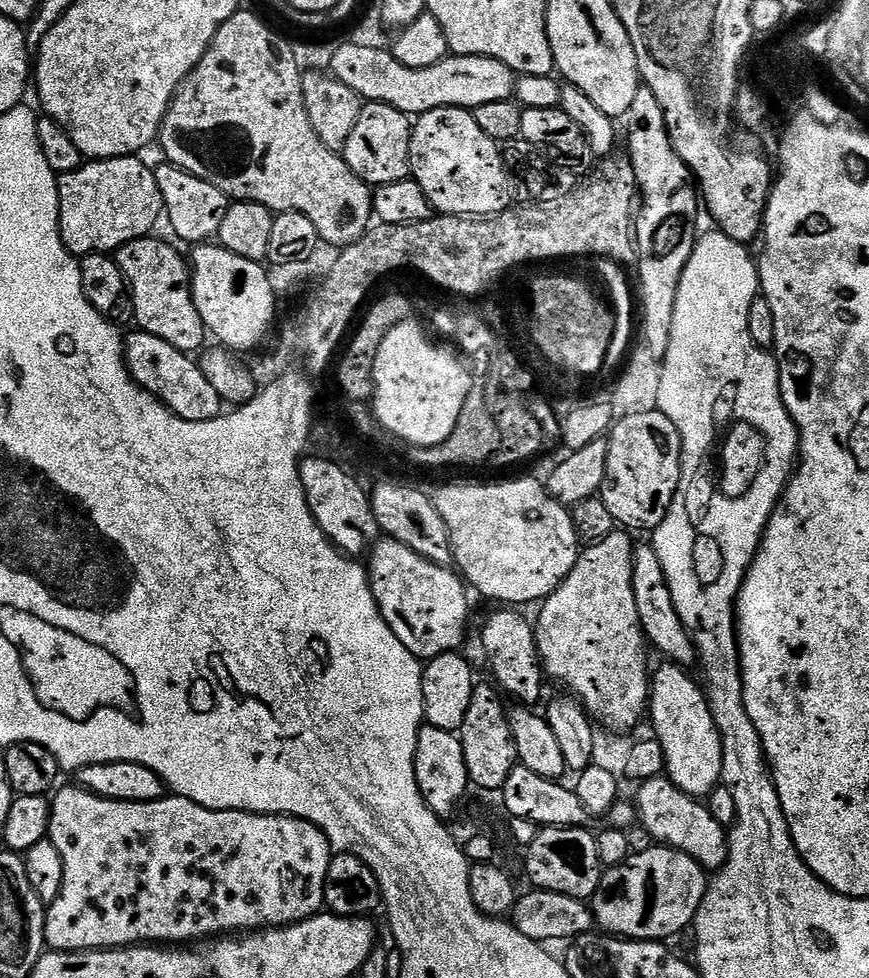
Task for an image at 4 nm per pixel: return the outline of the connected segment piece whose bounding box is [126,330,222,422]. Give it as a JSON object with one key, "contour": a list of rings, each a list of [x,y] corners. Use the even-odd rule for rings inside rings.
{"contour":[[[136,330],[133,333],[133,336],[129,335],[126,340],[126,359],[128,361],[128,372],[140,387],[157,396],[171,412],[186,418],[190,422],[216,420],[222,415],[222,408],[220,408],[222,407],[222,401],[218,390],[214,390],[214,386],[210,386],[210,378],[207,371],[201,365],[199,368],[192,361],[195,359],[189,353],[170,346],[170,342],[162,342],[162,338],[158,338],[149,332]]]}

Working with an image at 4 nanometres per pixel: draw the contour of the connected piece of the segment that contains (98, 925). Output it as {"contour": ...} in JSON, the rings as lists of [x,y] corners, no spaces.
{"contour":[[[79,786],[63,788],[51,797],[47,835],[47,839],[52,840],[54,846],[58,846],[58,854],[62,854],[64,866],[62,890],[55,902],[47,905],[44,917],[44,942],[51,951],[94,951],[131,948],[133,945],[188,946],[193,943],[191,940],[200,942],[221,934],[248,934],[253,930],[283,928],[297,924],[300,920],[308,920],[325,907],[326,874],[330,870],[334,853],[326,834],[322,834],[322,830],[318,830],[318,826],[310,822],[296,816],[263,816],[260,812],[215,812],[212,808],[198,806],[175,794],[165,795],[163,800],[154,802],[118,802],[95,796]]]}

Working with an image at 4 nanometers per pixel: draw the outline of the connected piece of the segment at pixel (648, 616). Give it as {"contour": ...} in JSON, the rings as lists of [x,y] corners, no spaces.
{"contour":[[[651,543],[635,545],[632,556],[632,581],[634,582],[634,603],[638,605],[645,641],[655,651],[657,648],[664,655],[665,661],[691,669],[698,660],[696,643],[692,641],[692,634],[682,622],[682,618],[678,618],[678,610],[674,606],[674,594],[670,594],[670,582],[666,578],[662,558],[658,558],[656,549]]]}

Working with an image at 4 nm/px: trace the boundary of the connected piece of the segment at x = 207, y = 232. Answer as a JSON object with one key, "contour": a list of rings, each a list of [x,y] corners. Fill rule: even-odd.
{"contour":[[[167,162],[161,164],[161,168],[155,169],[156,181],[162,190],[166,220],[172,223],[173,234],[178,239],[185,240],[188,246],[215,241],[222,230],[230,197],[218,190],[218,186],[190,174],[185,168],[177,168]]]}

